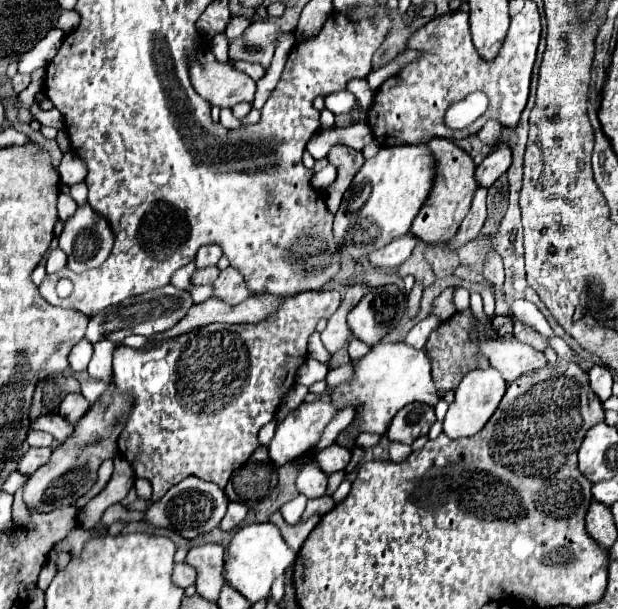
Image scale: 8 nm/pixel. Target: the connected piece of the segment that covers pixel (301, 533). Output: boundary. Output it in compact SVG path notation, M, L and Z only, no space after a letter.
M277 511L271 515L269 522L273 523L277 528L279 528L279 532L281 532L281 536L285 538L285 542L297 552L299 548L301 548L301 544L305 542L305 538L309 536L309 532L311 532L311 528L319 522L319 514L313 514L307 522L303 522L303 524L295 524L295 526L289 526L282 516L280 512Z

